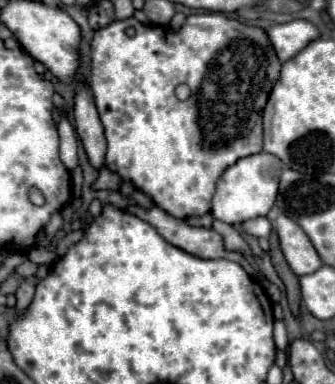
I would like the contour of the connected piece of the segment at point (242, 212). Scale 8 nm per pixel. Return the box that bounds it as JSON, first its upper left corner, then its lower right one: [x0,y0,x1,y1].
[211,152,283,224]

